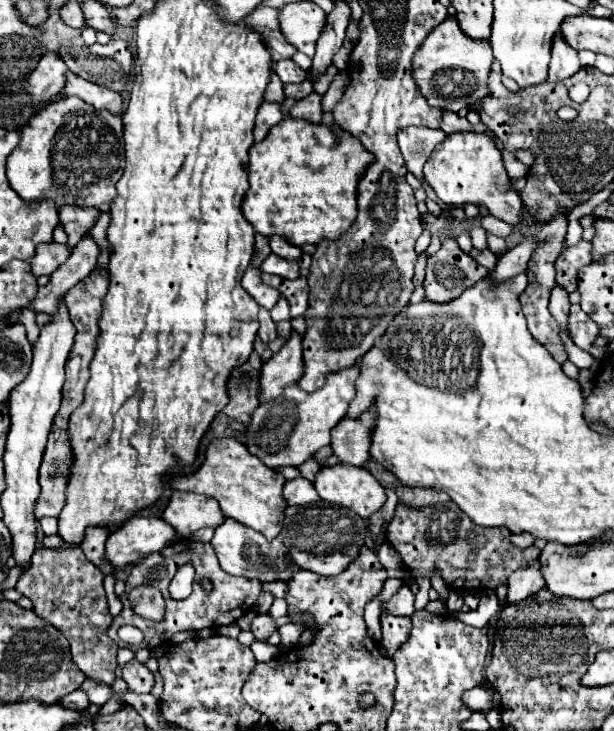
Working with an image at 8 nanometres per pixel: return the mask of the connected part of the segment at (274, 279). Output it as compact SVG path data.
M263 273L263 281L275 289L281 291L281 295L285 295L285 299L291 305L291 317L301 317L307 311L307 297L309 297L309 287L307 287L307 279L299 277L295 281L289 279L281 279L277 275L267 275Z

